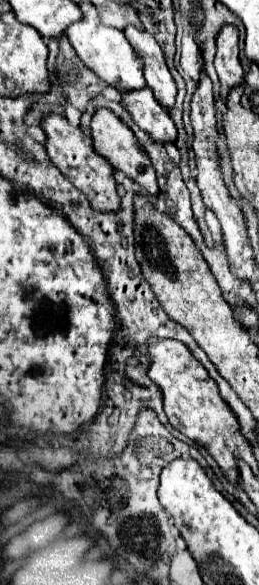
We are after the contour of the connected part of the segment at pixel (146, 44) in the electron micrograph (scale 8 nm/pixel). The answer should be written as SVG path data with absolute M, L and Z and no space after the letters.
M137 27L125 29L125 37L131 43L131 47L135 49L135 53L145 63L147 87L153 91L155 99L165 109L171 109L175 105L177 85L175 85L175 79L171 77L171 73L169 73L169 69L165 65L165 57L163 57L161 47L153 41L153 37L149 37L147 31L141 31Z

